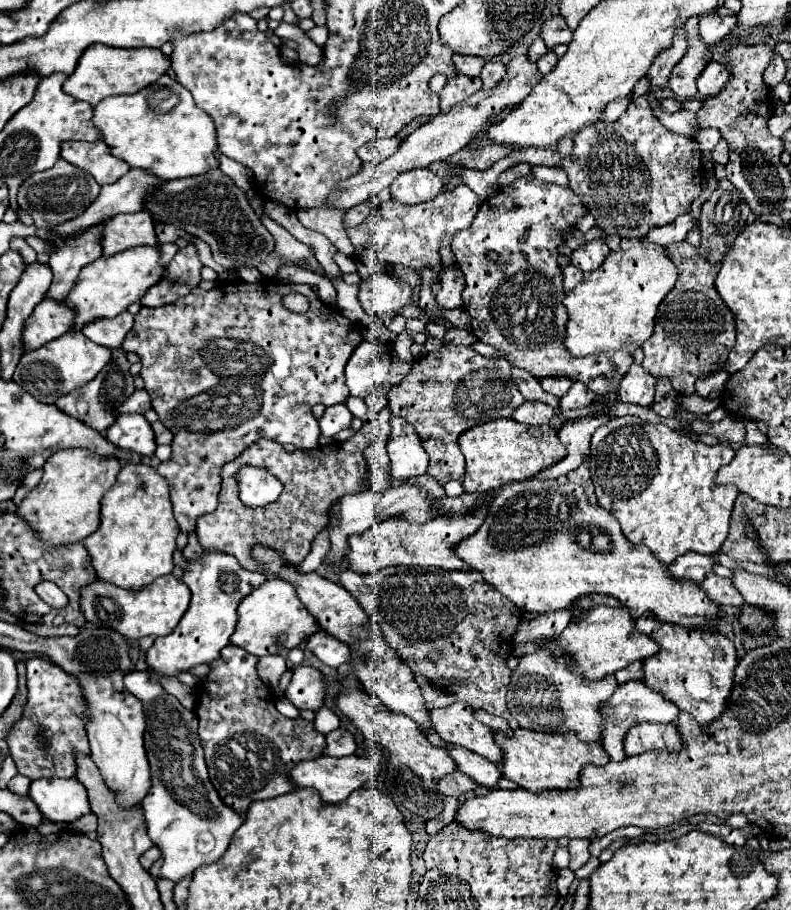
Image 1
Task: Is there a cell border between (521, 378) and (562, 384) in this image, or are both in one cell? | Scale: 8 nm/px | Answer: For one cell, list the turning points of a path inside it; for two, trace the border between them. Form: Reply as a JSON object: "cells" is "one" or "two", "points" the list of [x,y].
{"cells":"two","points":[[540,381],[541,388],[545,392],[548,392],[549,394],[552,394],[553,396],[556,396],[560,399]]}

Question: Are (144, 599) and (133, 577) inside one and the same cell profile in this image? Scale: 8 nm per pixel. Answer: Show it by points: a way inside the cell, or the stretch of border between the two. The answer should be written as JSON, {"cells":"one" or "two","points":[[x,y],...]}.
{"cells":"two","points":[[98,579],[110,582],[125,590],[139,591],[145,586],[150,586],[159,576],[171,573]]}

